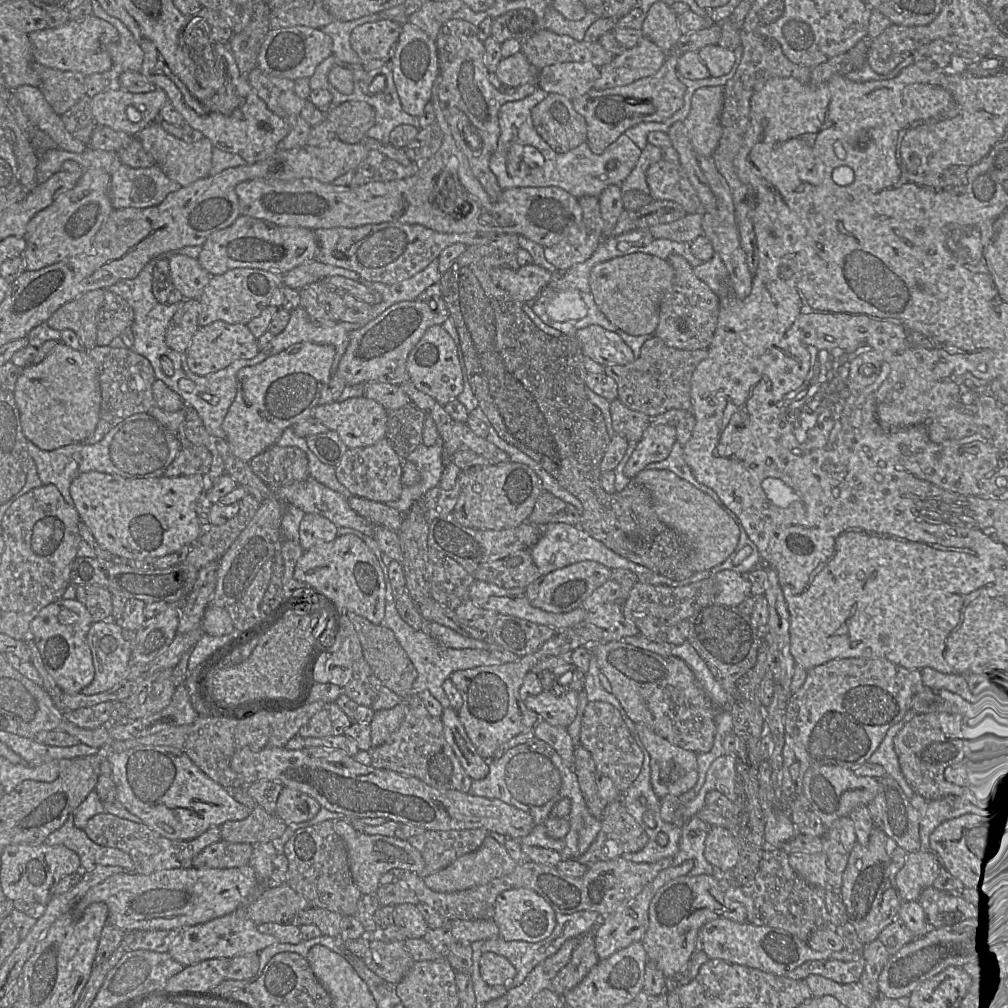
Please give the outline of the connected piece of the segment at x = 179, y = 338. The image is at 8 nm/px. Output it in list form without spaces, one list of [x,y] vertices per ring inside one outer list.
[[[184,299],[172,316],[165,335],[167,345],[177,351],[186,352],[192,337],[199,328],[198,315],[200,302],[198,299]]]

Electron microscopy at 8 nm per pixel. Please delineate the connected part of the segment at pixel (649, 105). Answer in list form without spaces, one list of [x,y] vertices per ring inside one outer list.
[[[667,54],[659,70],[648,77],[641,78],[624,86],[608,89],[591,89],[588,94],[572,100],[574,109],[584,117],[587,124],[587,144],[595,154],[602,154],[620,135],[631,127],[642,122],[663,122],[683,107],[686,86],[679,80],[676,70],[680,55]]]

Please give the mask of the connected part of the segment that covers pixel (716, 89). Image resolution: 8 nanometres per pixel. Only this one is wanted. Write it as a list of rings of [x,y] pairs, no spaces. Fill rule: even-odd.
[[[724,86],[701,87],[692,96],[691,110],[683,125],[696,155],[711,157],[718,146],[723,97]]]

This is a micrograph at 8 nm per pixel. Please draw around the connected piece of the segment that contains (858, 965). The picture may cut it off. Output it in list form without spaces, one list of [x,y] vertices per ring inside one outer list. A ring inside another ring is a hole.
[[[809,960],[787,974],[796,980],[805,980],[809,975],[817,974],[837,983],[848,984],[858,982],[865,968],[865,960]]]

